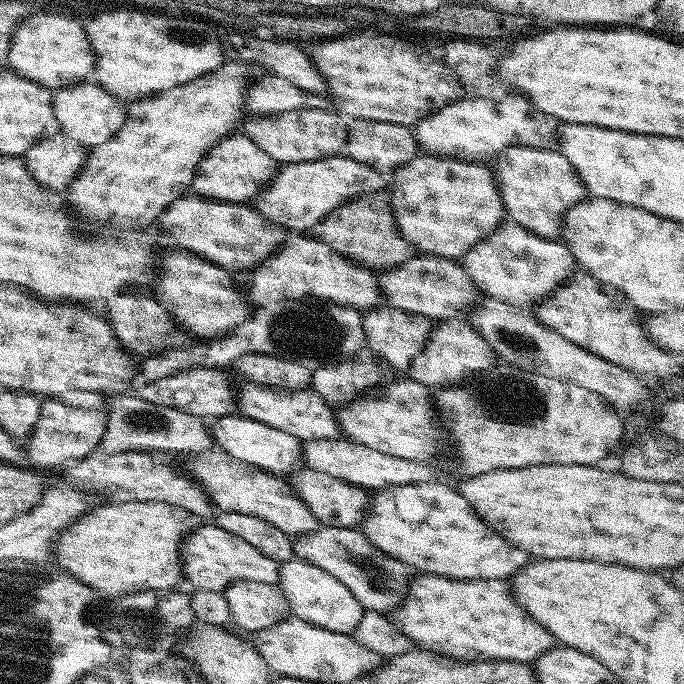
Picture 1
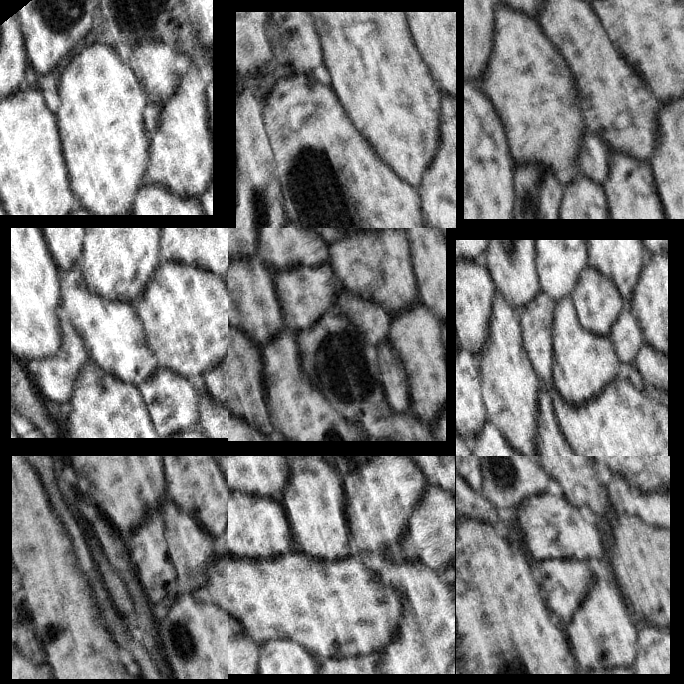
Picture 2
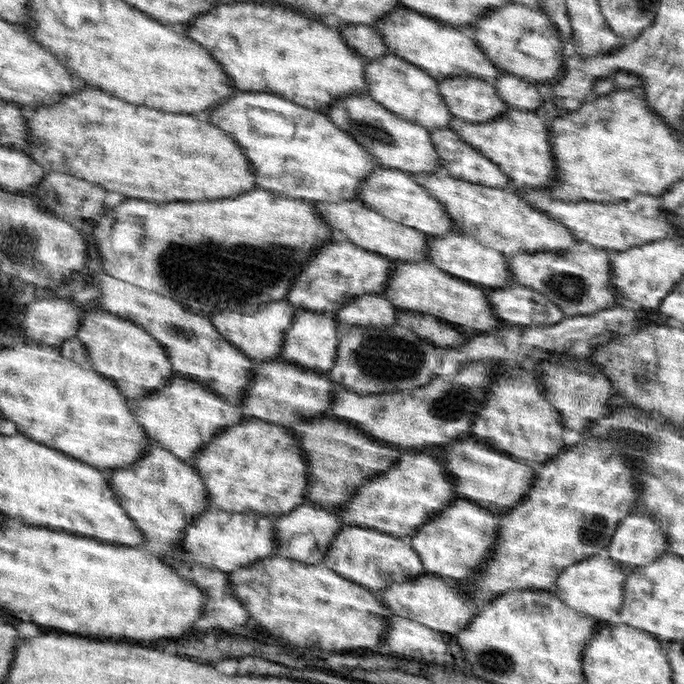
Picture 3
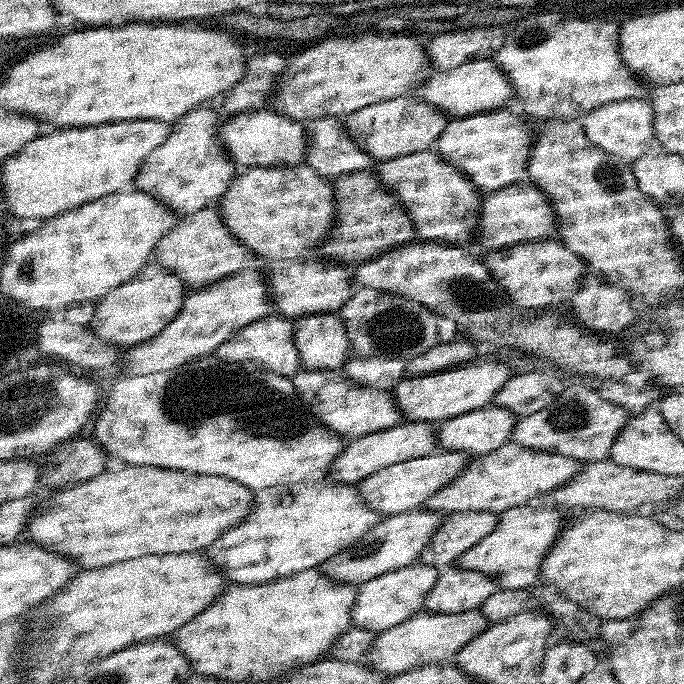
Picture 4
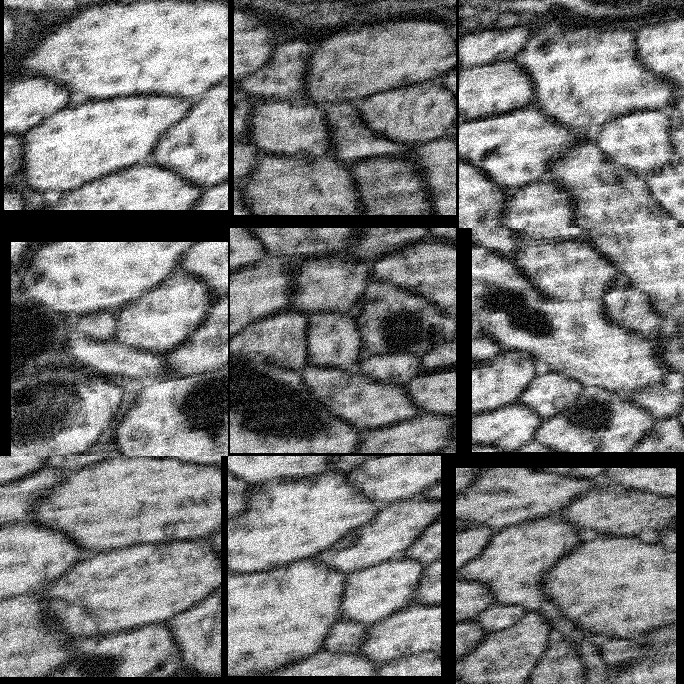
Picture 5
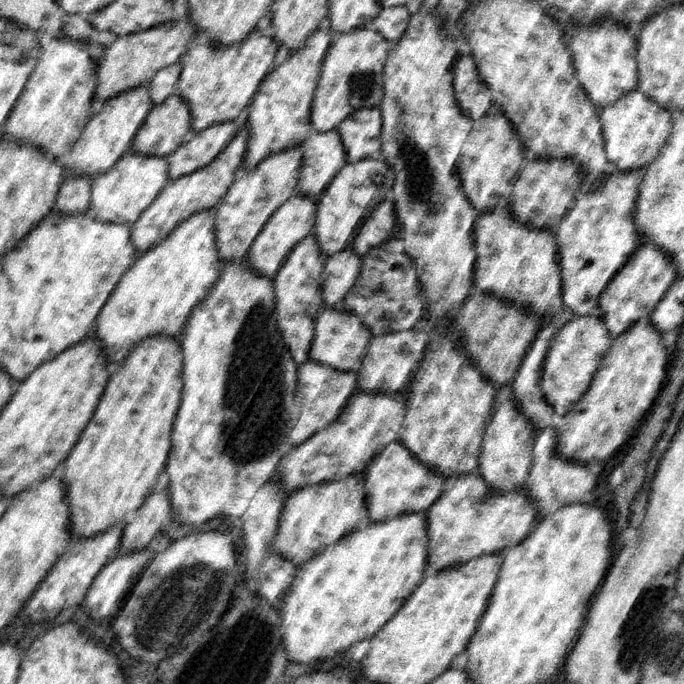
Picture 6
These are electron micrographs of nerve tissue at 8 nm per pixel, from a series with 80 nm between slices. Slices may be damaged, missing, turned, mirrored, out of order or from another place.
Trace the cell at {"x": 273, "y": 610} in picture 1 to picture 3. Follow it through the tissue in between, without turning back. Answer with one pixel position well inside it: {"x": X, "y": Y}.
{"x": 471, "y": 100}

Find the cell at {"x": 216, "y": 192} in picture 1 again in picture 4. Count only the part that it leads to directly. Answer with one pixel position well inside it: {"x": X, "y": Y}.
{"x": 489, "y": 150}

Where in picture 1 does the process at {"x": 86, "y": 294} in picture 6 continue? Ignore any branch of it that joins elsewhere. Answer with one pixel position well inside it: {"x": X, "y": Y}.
{"x": 473, "y": 620}

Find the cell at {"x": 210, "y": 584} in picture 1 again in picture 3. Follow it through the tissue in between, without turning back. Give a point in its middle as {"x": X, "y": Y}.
{"x": 517, "y": 141}

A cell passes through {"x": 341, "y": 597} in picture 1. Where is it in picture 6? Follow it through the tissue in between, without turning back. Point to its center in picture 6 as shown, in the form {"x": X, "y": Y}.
{"x": 120, "y": 195}

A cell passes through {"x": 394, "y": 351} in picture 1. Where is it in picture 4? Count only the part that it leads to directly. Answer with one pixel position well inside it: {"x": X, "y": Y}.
{"x": 319, "y": 340}

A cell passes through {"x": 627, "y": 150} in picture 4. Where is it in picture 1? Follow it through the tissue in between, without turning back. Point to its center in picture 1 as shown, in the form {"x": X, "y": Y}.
{"x": 87, "y": 113}

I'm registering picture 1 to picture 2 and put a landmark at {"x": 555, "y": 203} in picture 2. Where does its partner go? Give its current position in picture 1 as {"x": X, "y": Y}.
{"x": 345, "y": 585}

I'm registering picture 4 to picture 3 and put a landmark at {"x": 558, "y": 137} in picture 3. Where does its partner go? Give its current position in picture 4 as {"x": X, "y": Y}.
{"x": 537, "y": 566}

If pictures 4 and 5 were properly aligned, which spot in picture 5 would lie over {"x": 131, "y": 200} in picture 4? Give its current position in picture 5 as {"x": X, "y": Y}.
{"x": 138, "y": 176}

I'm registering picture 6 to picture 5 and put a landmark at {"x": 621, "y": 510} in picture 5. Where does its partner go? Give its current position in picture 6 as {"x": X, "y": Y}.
{"x": 302, "y": 16}

